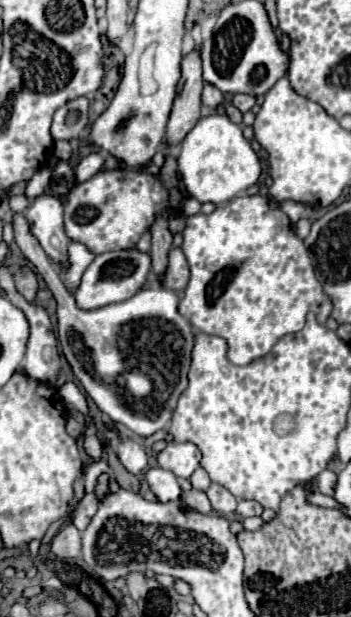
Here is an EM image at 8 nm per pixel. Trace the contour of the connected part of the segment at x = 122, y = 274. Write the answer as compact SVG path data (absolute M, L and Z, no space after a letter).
M138 249L102 253L86 269L74 299L76 299L78 307L82 307L84 311L98 309L98 307L104 307L104 305L110 305L110 303L118 303L118 301L134 295L144 285L148 271L150 271L150 255L140 253Z

